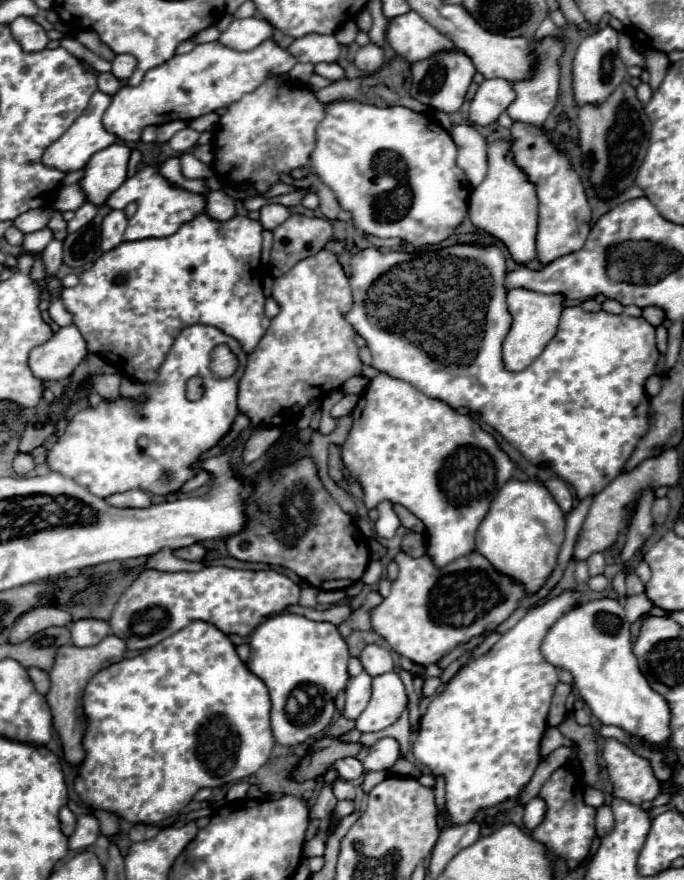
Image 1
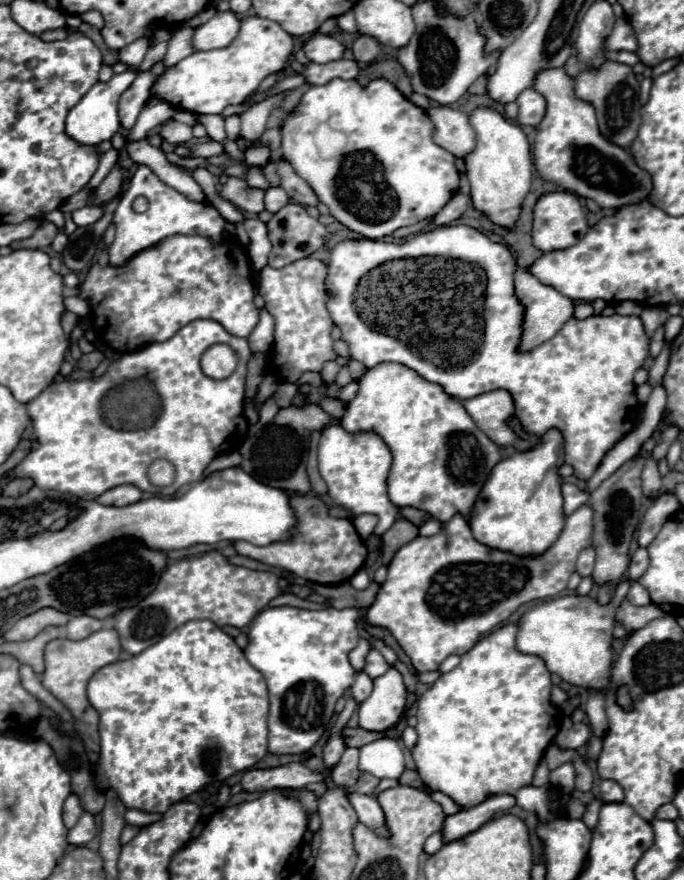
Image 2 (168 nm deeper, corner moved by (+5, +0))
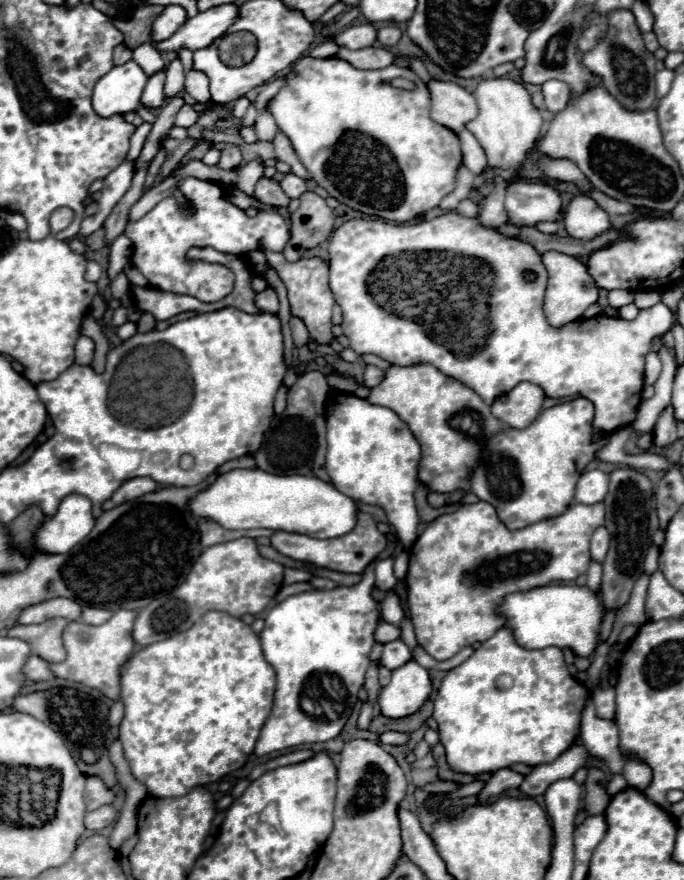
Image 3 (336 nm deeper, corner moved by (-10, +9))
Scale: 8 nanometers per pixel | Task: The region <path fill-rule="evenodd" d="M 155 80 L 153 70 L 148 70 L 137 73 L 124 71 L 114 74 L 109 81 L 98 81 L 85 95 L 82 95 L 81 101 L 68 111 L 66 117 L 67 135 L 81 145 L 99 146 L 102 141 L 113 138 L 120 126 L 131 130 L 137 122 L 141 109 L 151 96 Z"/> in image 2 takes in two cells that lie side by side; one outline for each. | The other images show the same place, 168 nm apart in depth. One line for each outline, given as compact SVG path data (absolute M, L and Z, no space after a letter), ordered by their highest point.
M153 70L137 72L137 77L135 77L133 83L121 94L118 116L120 126L123 126L124 129L131 130L137 122L141 109L147 104L147 100L151 96L155 80Z
M124 71L114 74L109 81L95 83L81 101L68 111L66 117L66 132L74 141L81 145L99 146L102 141L108 141L119 131L120 119L118 116L118 106L121 94L130 87L137 77L135 71Z

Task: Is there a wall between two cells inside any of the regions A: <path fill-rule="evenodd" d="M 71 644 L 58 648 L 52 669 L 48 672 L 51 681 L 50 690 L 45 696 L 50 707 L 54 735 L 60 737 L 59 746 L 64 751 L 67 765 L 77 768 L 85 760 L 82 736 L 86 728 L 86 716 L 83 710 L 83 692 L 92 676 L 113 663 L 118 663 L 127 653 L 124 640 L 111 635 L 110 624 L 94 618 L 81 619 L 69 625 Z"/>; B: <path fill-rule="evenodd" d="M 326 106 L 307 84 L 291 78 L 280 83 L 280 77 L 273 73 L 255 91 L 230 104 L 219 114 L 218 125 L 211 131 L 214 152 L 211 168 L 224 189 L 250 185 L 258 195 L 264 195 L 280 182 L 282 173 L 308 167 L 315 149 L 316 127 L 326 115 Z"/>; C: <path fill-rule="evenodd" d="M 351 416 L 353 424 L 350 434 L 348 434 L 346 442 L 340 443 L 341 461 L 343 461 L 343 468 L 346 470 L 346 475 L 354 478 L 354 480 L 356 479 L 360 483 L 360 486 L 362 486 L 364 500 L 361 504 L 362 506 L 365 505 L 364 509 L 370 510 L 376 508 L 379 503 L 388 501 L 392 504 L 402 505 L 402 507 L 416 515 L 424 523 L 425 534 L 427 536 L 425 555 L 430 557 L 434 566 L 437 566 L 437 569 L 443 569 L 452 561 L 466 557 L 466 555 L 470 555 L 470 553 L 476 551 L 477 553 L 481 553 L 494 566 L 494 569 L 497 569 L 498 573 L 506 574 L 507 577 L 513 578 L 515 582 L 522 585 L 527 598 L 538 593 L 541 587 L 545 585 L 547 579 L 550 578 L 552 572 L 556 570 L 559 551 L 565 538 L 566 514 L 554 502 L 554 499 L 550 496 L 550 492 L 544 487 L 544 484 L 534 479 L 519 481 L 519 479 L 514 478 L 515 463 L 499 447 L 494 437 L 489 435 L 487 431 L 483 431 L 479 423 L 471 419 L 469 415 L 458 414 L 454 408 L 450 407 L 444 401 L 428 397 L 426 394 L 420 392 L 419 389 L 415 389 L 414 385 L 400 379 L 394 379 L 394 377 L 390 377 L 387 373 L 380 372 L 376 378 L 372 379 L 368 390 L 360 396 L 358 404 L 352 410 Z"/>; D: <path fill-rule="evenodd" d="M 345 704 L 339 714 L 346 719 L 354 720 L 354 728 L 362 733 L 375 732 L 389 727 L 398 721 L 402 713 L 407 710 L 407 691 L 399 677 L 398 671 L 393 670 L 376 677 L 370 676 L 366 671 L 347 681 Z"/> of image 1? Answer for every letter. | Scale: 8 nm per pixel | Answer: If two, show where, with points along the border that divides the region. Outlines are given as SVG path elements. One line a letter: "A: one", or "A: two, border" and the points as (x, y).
A: two, border (110, 635), (107, 634), (96, 644), (89, 646), (71, 644)
B: one
C: two, border (513, 477), (497, 492), (489, 505), (487, 513), (475, 530), (475, 550)
D: two, border (373, 678), (370, 682), (371, 693), (369, 700), (354, 720)

